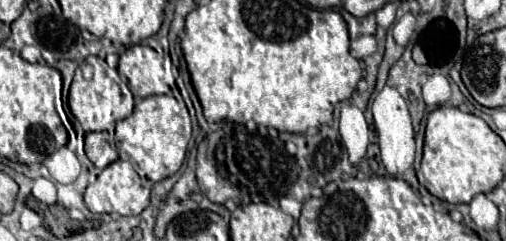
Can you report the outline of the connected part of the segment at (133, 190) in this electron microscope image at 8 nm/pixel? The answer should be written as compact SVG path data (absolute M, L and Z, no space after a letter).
M117 159L86 188L85 204L91 213L119 213L135 217L149 205L149 191L141 185L133 165Z

